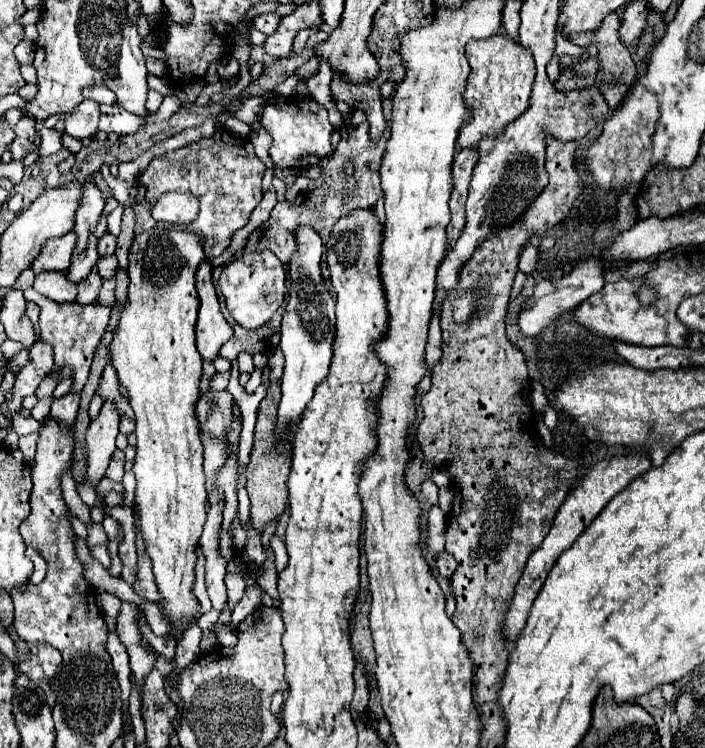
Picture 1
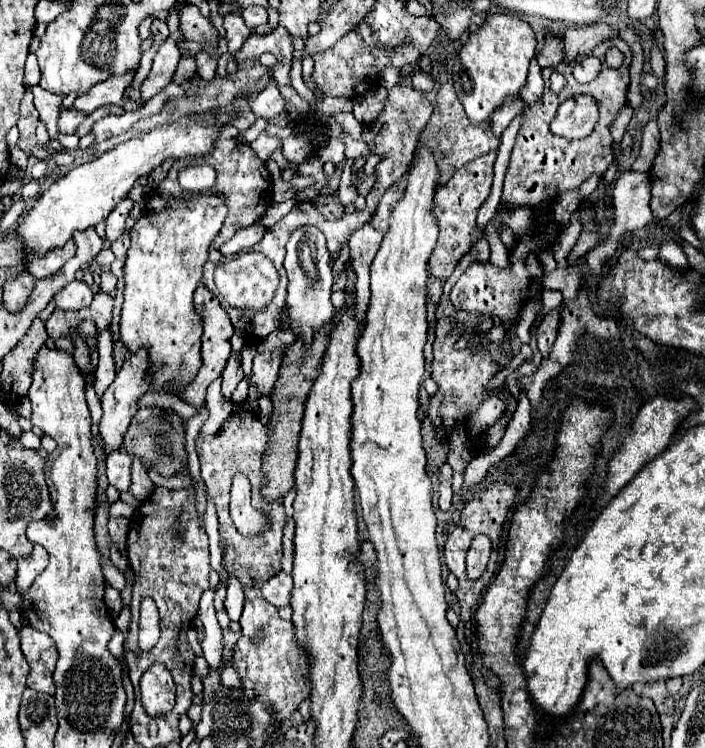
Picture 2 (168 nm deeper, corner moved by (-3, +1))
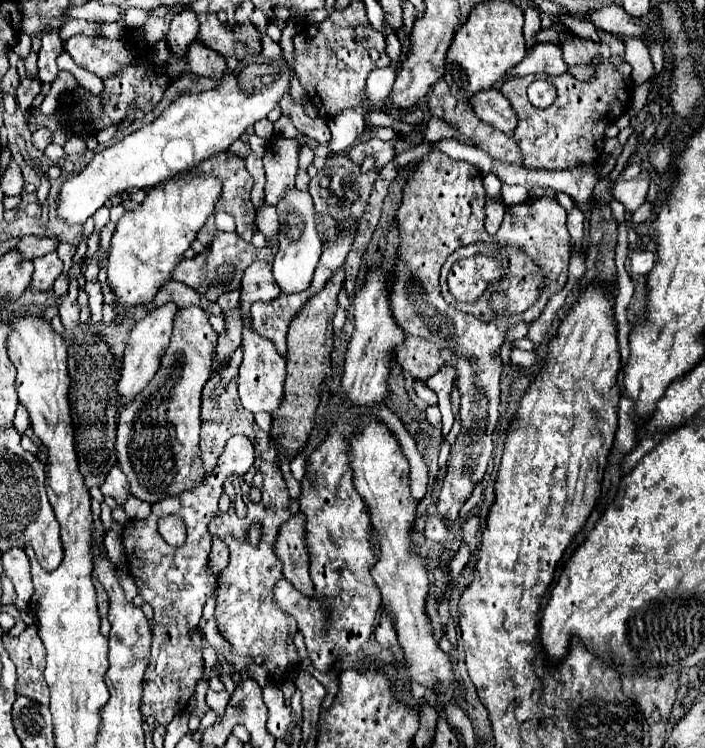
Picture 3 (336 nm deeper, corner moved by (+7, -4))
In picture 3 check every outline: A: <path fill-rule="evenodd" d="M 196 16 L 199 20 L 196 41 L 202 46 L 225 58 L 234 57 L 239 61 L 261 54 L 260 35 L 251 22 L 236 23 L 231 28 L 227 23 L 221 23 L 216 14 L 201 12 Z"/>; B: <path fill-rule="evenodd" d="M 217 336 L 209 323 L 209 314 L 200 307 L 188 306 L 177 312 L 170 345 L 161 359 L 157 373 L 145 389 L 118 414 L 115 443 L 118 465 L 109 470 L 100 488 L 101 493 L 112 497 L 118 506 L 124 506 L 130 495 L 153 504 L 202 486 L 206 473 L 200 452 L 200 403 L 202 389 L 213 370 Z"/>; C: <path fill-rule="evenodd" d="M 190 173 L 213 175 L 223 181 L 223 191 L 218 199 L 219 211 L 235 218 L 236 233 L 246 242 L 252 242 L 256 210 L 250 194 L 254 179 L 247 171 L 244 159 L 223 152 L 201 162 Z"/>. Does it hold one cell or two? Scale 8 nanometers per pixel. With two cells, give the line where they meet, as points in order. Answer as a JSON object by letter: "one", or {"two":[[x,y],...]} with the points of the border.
{"A":"one","B":{"two":[[118,465],[129,483],[130,494]]},"C":"one"}

